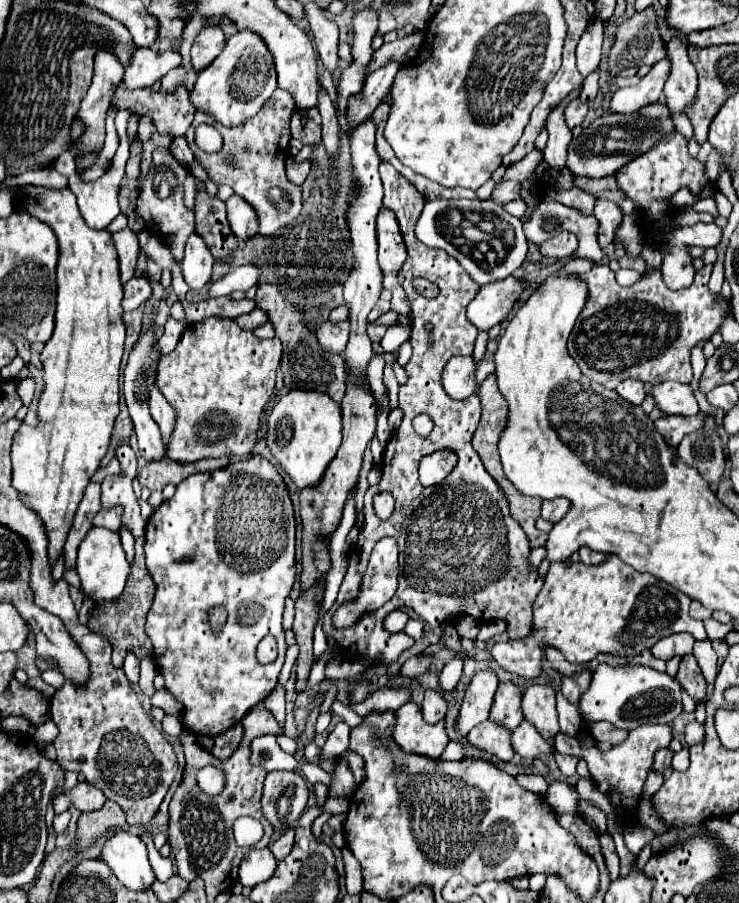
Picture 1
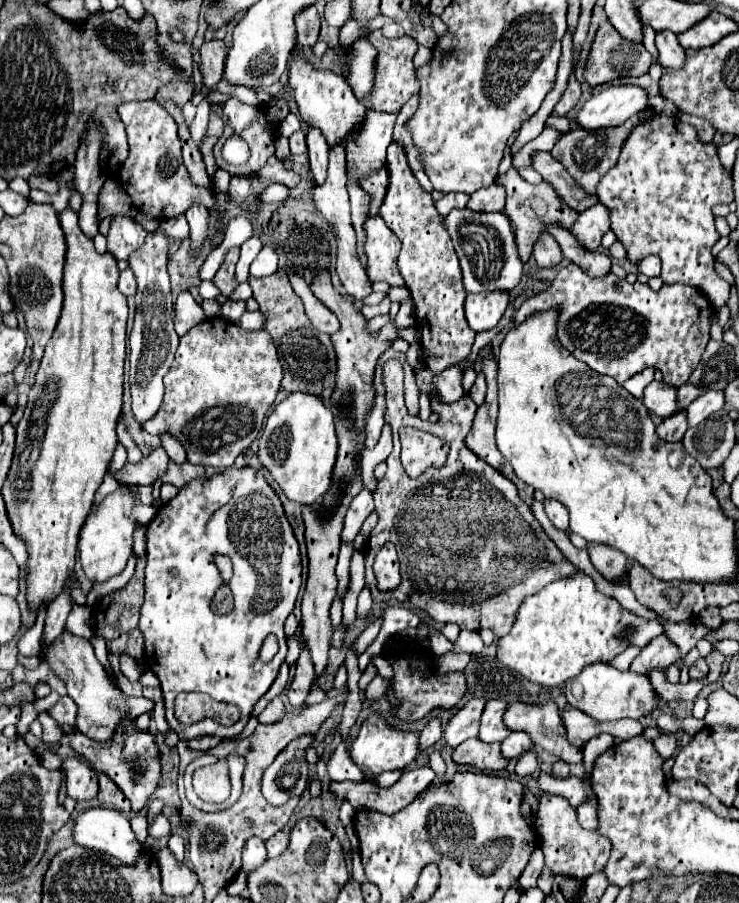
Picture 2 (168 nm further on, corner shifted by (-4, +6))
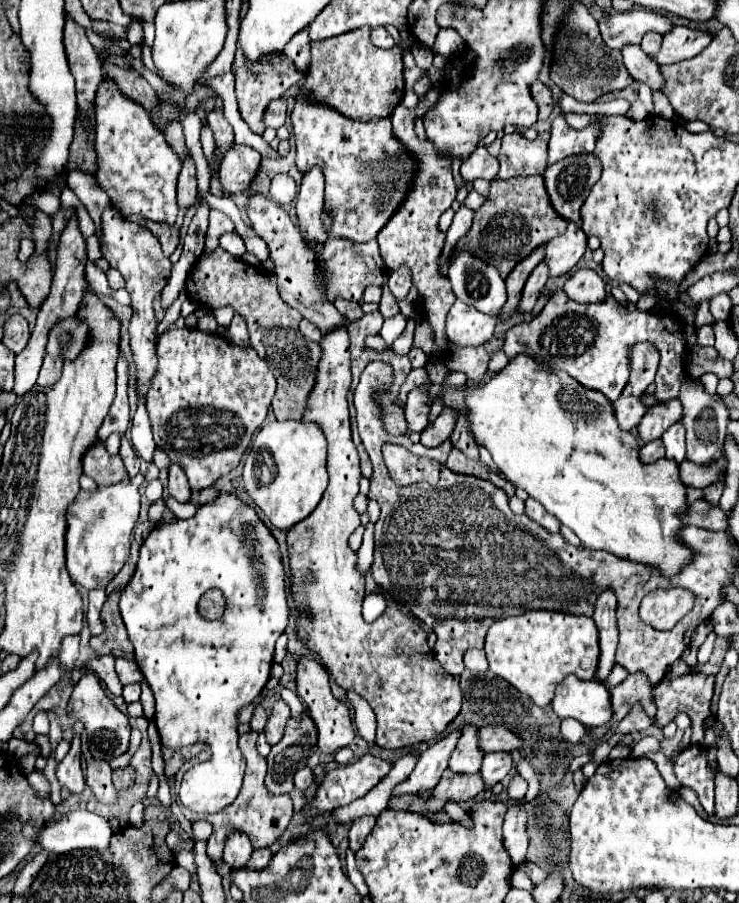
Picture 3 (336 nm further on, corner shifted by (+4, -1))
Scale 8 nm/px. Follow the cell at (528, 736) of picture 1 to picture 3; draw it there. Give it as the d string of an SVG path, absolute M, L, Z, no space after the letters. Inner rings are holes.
M505 751L487 753L485 759L483 759L483 767L481 767L481 775L483 775L483 781L485 781L485 789L491 789L499 781L503 781L509 775L511 767L513 767L511 753L505 753Z

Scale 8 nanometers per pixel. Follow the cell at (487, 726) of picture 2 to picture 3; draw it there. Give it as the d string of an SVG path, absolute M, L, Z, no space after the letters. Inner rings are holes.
M467 723L459 739L459 745L455 747L455 753L451 755L449 769L459 773L477 773L481 763L483 763L483 751L479 747L479 727Z

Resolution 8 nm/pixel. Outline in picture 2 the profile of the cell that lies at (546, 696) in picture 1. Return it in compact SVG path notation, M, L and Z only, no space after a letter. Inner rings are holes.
M553 700L539 706L513 702L503 714L503 724L507 724L511 732L527 732L535 746L541 746L567 764L579 764L583 760L581 750L567 742L565 726Z

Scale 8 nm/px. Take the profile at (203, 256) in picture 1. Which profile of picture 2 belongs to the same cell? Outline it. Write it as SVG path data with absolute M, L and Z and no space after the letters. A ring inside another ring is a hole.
M191 204L191 208L187 208L185 212L185 218L191 228L191 248L193 248L193 254L197 256L203 242L207 240L205 236L209 232L209 212L203 204Z

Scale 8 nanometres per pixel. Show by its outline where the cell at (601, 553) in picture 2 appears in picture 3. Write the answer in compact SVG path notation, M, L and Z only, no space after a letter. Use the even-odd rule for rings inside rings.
M603 591L597 597L595 603L595 613L593 613L593 621L597 623L599 629L599 643L601 643L601 661L599 661L599 671L597 677L599 681L605 681L611 667L615 665L615 649L617 649L617 619L615 619L615 611L617 611L617 597L611 591Z

